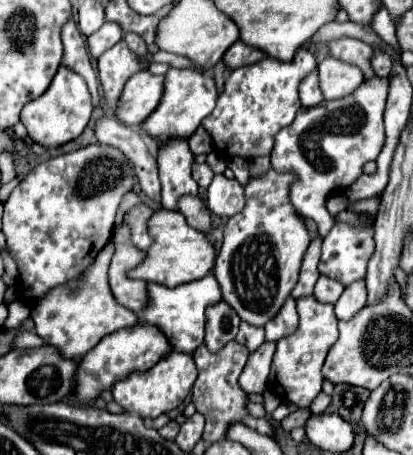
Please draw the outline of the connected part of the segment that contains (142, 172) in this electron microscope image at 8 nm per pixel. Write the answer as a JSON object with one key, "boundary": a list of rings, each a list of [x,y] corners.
{"boundary":[[[103,115],[95,119],[95,137],[99,143],[115,145],[119,151],[123,151],[125,157],[135,167],[141,189],[151,199],[159,199],[159,177],[157,177],[155,151],[149,149],[147,141],[135,129],[123,125],[117,119]]]}

